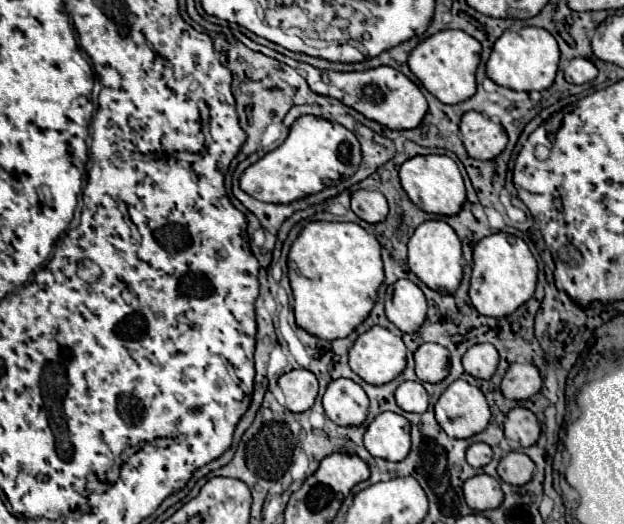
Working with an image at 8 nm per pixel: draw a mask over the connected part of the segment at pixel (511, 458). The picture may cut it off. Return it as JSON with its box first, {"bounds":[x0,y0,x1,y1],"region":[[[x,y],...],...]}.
{"bounds":[497,452,535,486],"region":[[[509,452],[507,456],[501,458],[501,462],[497,466],[497,474],[501,476],[501,480],[505,480],[513,486],[523,486],[531,480],[533,468],[535,468],[535,464],[531,462],[531,458],[527,458],[521,452]]]}

